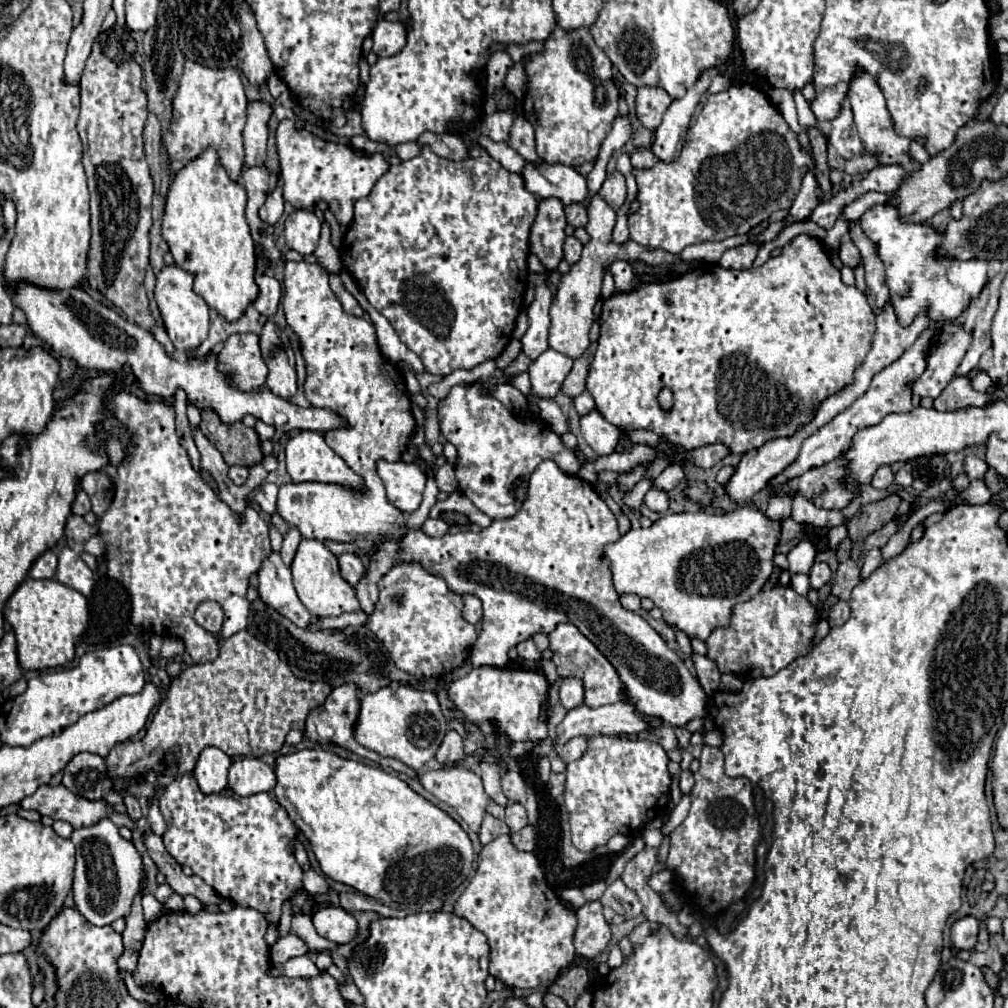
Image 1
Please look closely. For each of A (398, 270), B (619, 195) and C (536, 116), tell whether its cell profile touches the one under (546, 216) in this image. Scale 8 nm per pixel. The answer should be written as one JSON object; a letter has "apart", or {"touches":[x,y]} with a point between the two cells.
{"A":{"touches":[531,226]},"B":"apart","C":"apart"}

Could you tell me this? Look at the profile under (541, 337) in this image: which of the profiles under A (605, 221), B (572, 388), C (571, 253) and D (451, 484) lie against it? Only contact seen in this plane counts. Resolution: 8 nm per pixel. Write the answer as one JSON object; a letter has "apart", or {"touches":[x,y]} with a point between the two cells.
{"A":{"touches":[550,320]},"B":"apart","C":"apart","D":"apart"}

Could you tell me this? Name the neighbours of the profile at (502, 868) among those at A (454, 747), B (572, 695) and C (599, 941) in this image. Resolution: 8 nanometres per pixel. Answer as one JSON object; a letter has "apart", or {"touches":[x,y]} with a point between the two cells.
{"A":"apart","B":"apart","C":{"touches":[574,933]}}

